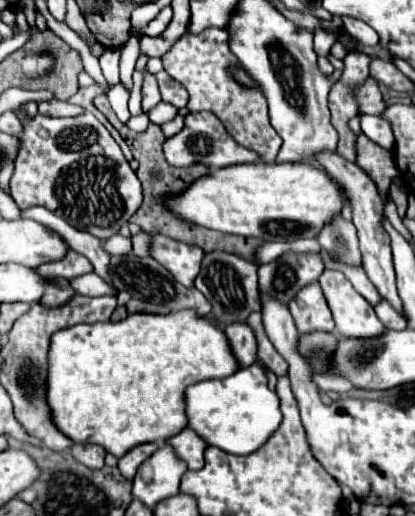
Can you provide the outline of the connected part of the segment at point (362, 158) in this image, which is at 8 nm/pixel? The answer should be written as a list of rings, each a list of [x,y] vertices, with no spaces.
[[[363,132],[357,138],[357,164],[369,174],[373,176],[373,180],[377,182],[377,188],[381,192],[381,196],[385,198],[389,194],[389,184],[391,178],[397,170],[393,154],[379,148],[375,142],[371,142]]]

